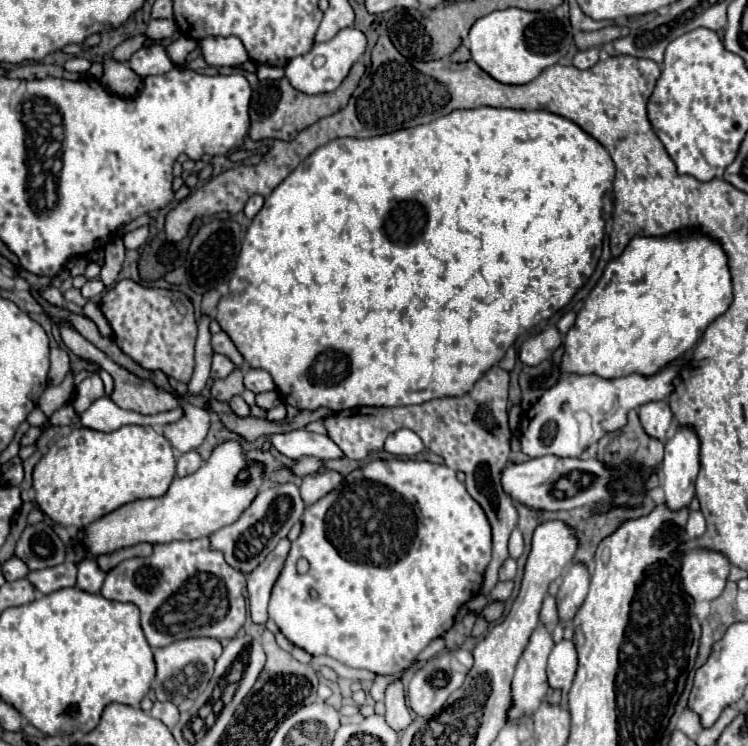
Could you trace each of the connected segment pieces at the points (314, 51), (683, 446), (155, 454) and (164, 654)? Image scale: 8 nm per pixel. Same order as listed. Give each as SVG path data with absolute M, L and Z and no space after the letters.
M342 28L332 40L314 44L306 54L290 60L288 66L284 68L284 72L286 72L286 78L290 80L290 84L304 94L332 92L348 76L348 70L364 54L364 50L366 50L366 36L358 28Z
M676 426L676 432L664 444L662 488L670 508L684 508L694 498L694 480L700 468L700 442L692 426Z
M126 424L114 432L98 432L92 428L72 428L66 436L56 440L48 452L34 466L34 490L38 506L56 522L70 528L88 528L94 520L114 512L116 508L138 500L156 498L166 494L170 482L176 476L176 462L172 456L172 446L164 434L158 434L152 426Z
M186 638L164 648L156 648L154 660L156 660L158 674L152 684L156 698L160 702L168 700L172 704L180 704L182 698L196 698L200 692L204 692L214 672L214 662L220 654L222 654L222 644L214 638Z

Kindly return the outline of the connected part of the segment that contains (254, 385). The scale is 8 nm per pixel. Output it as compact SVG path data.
M250 368L250 370L246 370L246 374L244 374L244 384L246 384L246 388L252 390L254 394L276 390L276 386L272 386L272 376L270 376L266 370L260 370L260 368Z

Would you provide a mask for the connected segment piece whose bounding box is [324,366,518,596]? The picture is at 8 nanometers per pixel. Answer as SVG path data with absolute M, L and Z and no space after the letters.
M492 366L474 388L462 398L438 398L418 406L396 408L352 408L336 412L324 418L328 438L340 446L346 458L364 460L370 450L382 450L388 434L410 428L414 430L426 448L446 460L446 466L462 470L466 474L466 488L470 496L482 506L492 526L492 562L484 572L482 594L490 596L490 590L498 582L498 568L508 558L508 536L518 524L518 510L514 500L502 488L502 470L510 464L510 440L508 428L508 372L500 366Z

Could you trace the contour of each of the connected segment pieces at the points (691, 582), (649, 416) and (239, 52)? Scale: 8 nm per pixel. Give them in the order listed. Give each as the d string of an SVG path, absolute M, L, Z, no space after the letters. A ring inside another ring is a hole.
M694 548L682 560L682 588L698 602L714 600L722 594L730 568L732 564L722 552Z
M664 400L642 404L638 408L638 416L640 416L642 428L646 430L648 436L652 436L660 442L666 440L666 432L672 424L672 410Z
M236 36L204 38L200 42L200 48L208 66L240 66L248 62L246 50Z

